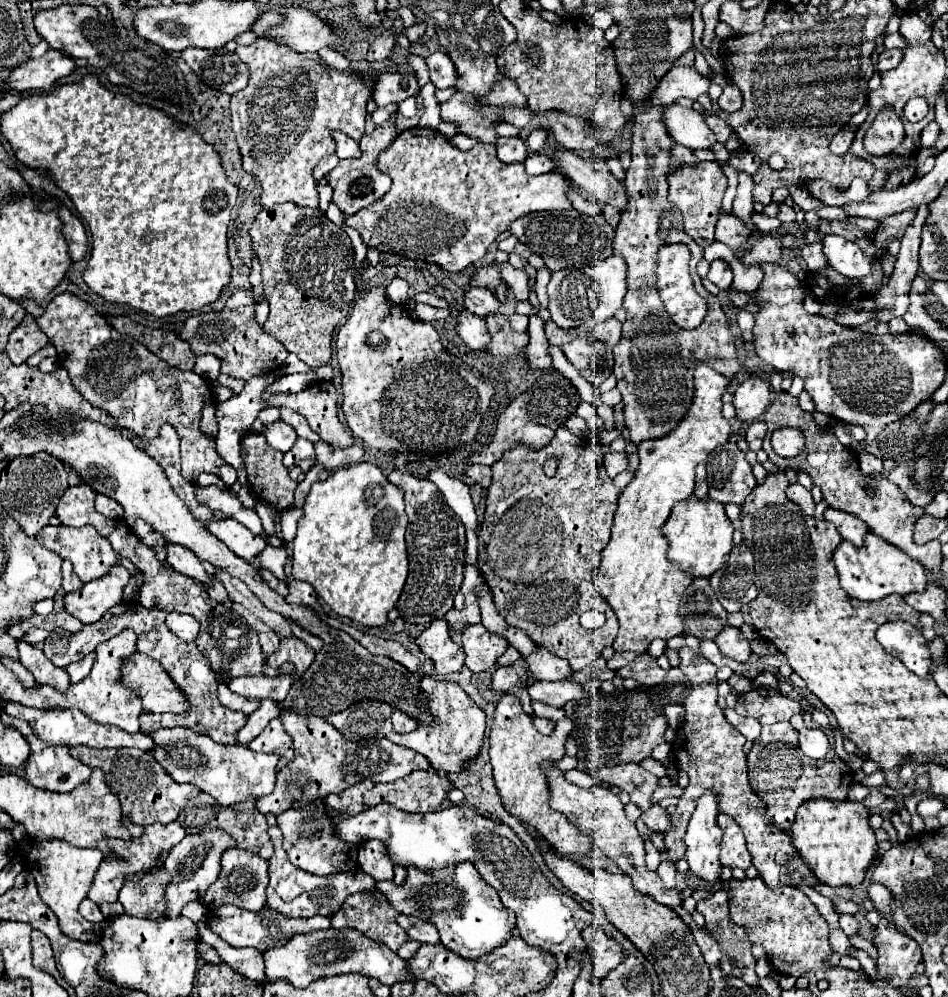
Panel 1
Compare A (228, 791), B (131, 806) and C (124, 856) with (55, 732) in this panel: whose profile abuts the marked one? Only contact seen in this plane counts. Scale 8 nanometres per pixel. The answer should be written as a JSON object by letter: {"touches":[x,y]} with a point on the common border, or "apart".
{"A":{"touches":[153,741]},"B":{"touches":[111,747]},"C":"apart"}

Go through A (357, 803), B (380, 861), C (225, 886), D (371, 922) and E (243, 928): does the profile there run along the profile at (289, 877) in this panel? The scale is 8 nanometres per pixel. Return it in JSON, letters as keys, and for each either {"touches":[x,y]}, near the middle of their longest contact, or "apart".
{"A":"apart","B":{"touches":[367,873]},"C":{"touches":[268,882]},"D":{"touches":[349,895]},"E":{"touches":[296,917]}}

